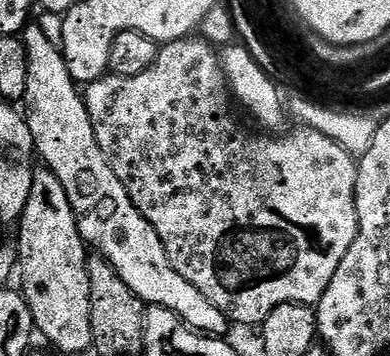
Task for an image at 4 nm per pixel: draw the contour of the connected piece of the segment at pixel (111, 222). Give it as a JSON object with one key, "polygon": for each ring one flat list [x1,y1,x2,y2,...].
{"polygon":[[38,24,28,25,21,37,29,56,25,117,35,141,35,153,42,165,55,173,64,185,83,241,106,258,117,276,129,284,143,303,173,312,200,334,226,335,228,318,169,264,161,236,157,236,153,224,149,224,133,200,129,200,129,192,125,192,125,184,117,180,117,172,109,168,109,160,105,160,101,144,97,144,84,95,73,80,62,49,49,41]]}

